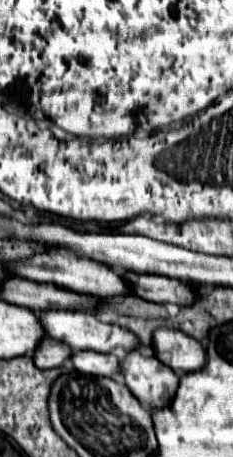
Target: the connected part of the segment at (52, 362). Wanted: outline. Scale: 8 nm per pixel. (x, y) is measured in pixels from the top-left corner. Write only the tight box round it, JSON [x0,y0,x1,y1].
[33,336,71,368]

